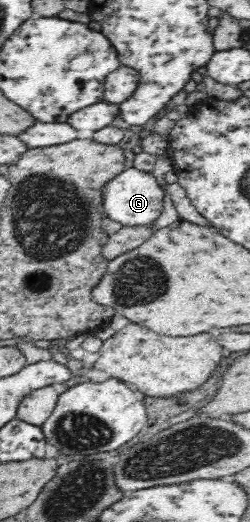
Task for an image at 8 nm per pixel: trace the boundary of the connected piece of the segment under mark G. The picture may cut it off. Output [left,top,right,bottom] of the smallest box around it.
[102,167,165,226]

